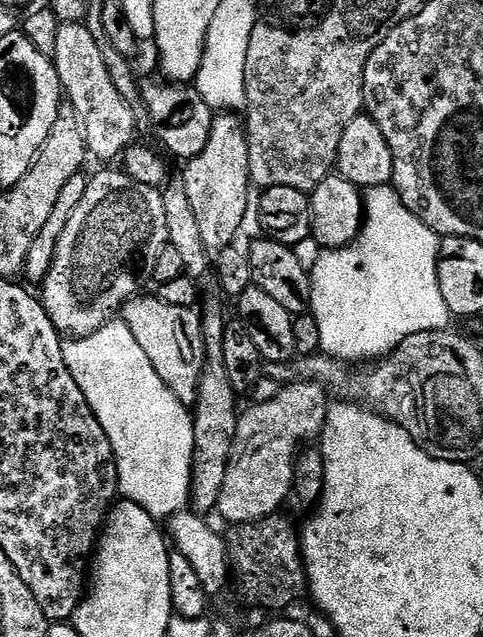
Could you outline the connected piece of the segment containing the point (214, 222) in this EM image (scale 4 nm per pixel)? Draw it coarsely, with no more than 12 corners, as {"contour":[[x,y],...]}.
{"contour":[[215,114],[180,177],[204,249],[232,246],[252,211],[245,122]]}

